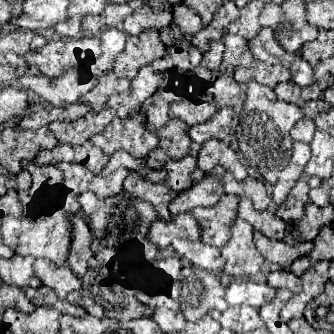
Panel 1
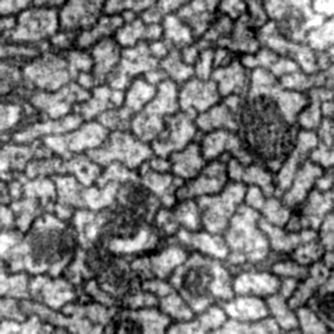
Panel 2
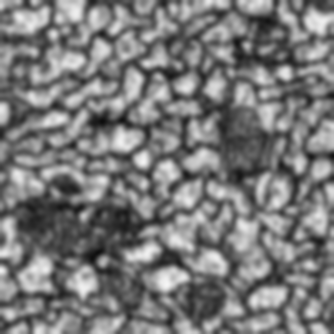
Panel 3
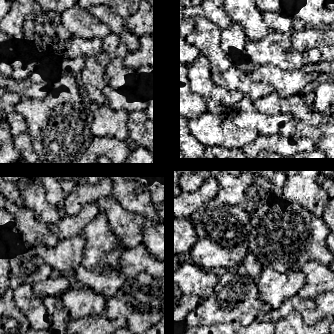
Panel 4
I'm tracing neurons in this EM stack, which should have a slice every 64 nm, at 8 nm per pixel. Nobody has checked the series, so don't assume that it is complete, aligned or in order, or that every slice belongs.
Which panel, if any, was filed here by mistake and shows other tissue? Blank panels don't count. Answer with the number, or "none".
none

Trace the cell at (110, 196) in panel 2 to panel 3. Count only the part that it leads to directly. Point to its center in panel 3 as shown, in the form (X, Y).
(68, 186)

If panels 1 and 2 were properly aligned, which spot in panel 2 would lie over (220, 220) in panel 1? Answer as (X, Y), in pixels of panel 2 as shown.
(227, 208)

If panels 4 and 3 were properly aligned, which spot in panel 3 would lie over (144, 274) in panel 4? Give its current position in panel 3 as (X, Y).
(201, 273)

